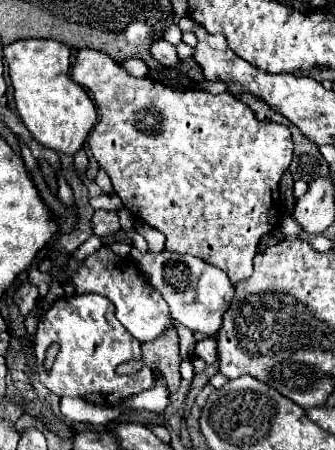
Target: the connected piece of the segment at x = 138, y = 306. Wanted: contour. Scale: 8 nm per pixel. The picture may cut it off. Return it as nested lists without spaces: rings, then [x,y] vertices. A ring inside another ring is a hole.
[[[102,246],[94,254],[90,254],[72,276],[76,294],[102,294],[116,306],[118,322],[138,340],[146,343],[160,338],[166,328],[174,328],[174,318],[170,314],[168,304],[162,294],[152,288],[152,284],[144,278],[144,274],[136,268],[134,262],[120,258],[108,246]]]

